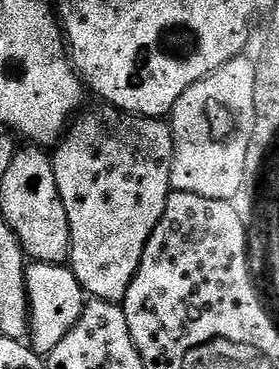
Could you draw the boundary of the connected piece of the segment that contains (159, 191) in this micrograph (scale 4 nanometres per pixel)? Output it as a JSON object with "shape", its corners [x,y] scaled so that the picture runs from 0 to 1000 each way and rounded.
{"shape":[[[398,290],[358,293],[373,295],[290,304],[240,341],[183,428],[194,496],[208,496],[208,528],[251,604],[240,715],[319,808],[430,821],[495,734],[495,713],[509,713],[509,680],[523,680],[523,659],[552,637],[581,572],[595,572],[595,539],[624,518],[609,485],[624,377],[599,325],[480,317]]]}

